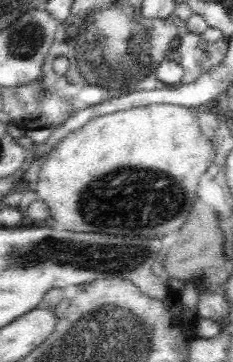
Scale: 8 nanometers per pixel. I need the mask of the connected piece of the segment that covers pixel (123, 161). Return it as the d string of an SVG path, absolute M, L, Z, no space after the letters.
M149 104L145 107L135 107L135 109L123 109L123 111L117 111L111 115L95 117L56 143L43 162L41 171L39 171L39 179L37 179L37 190L32 196L45 202L57 227L66 231L77 231L78 233L95 231L95 233L113 236L163 238L168 234L177 233L187 221L187 217L191 213L191 205L194 205L197 200L195 190L199 185L200 178L213 162L211 155L213 155L213 140L207 139L201 133L198 110L171 104Z

